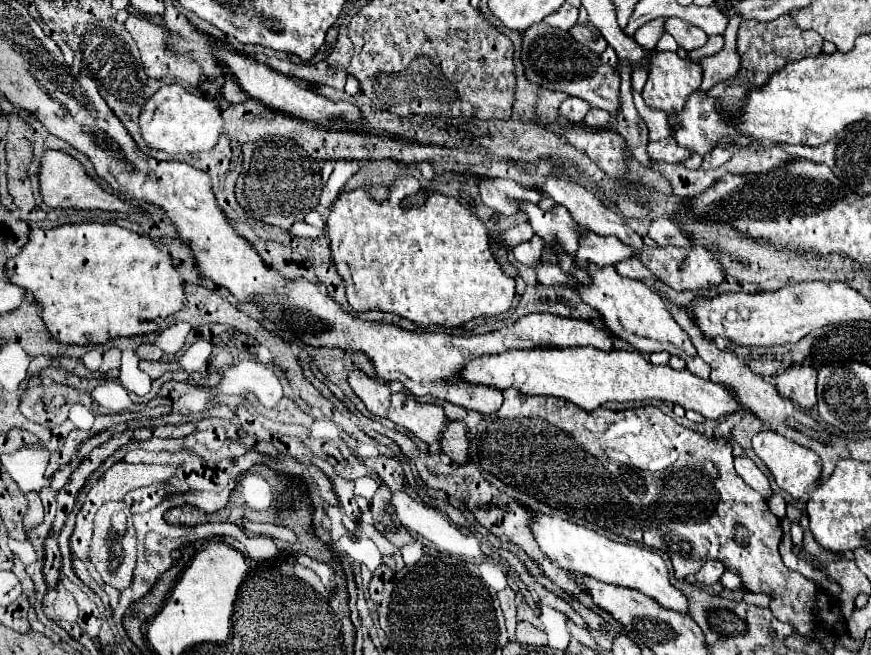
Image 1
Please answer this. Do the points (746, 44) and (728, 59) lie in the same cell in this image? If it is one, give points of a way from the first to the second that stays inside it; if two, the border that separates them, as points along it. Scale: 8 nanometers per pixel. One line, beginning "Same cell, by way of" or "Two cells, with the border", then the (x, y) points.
Two cells, with the border (713, 88), (717, 83), (734, 78), (739, 72), (741, 56), (736, 50), (736, 36), (742, 19)

